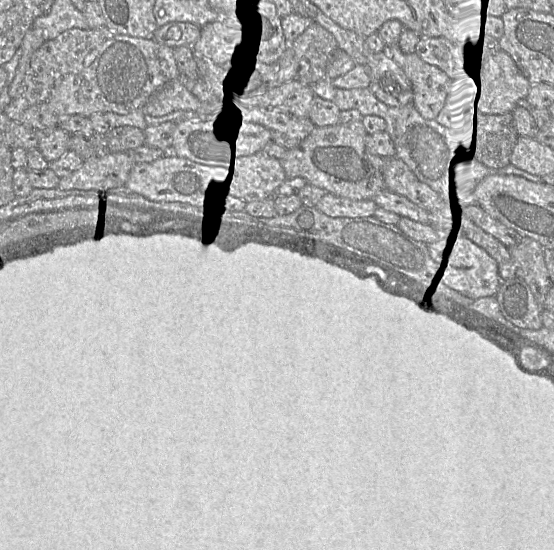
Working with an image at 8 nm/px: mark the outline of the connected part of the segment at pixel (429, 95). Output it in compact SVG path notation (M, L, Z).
M398 44L386 49L411 82L413 105L425 119L435 119L450 89L450 78L438 67L424 62L416 52L406 54Z

